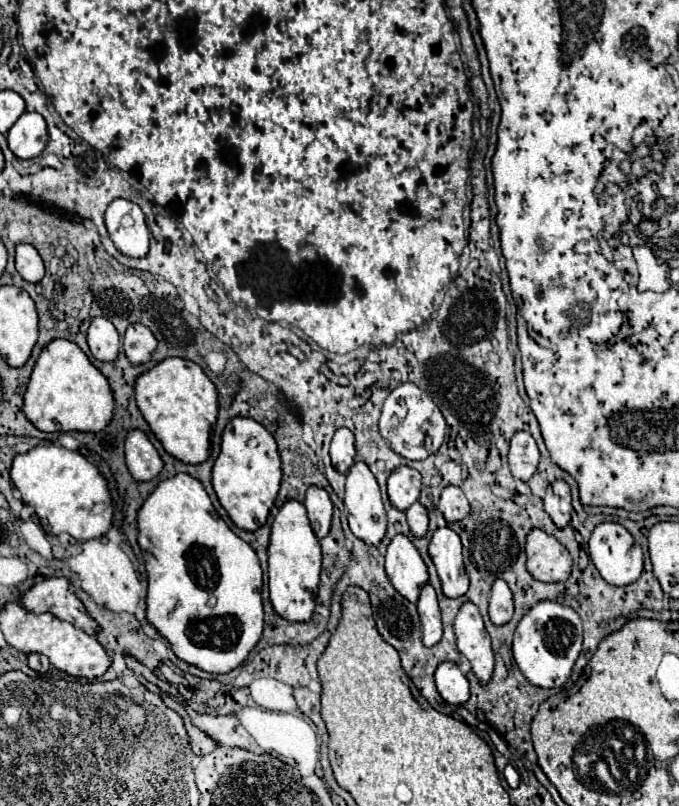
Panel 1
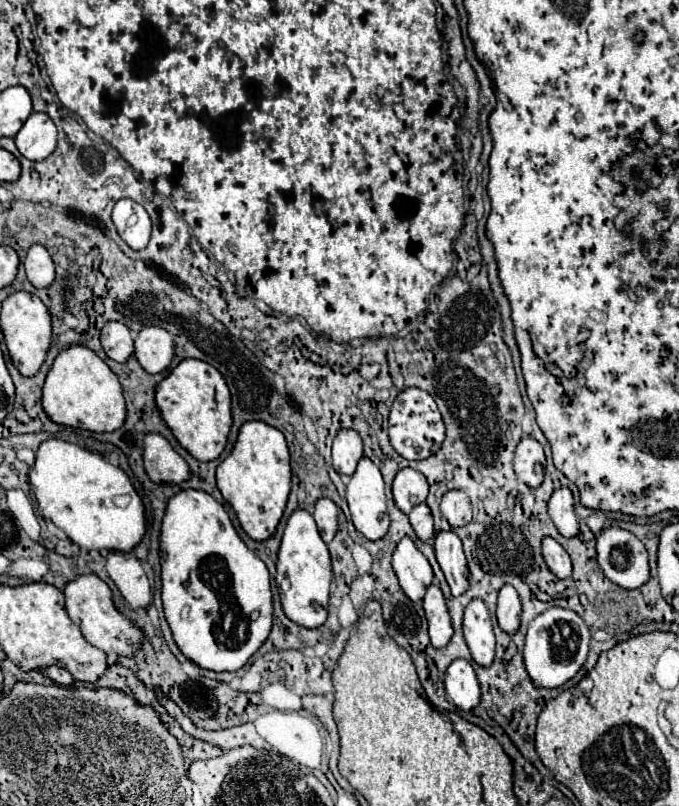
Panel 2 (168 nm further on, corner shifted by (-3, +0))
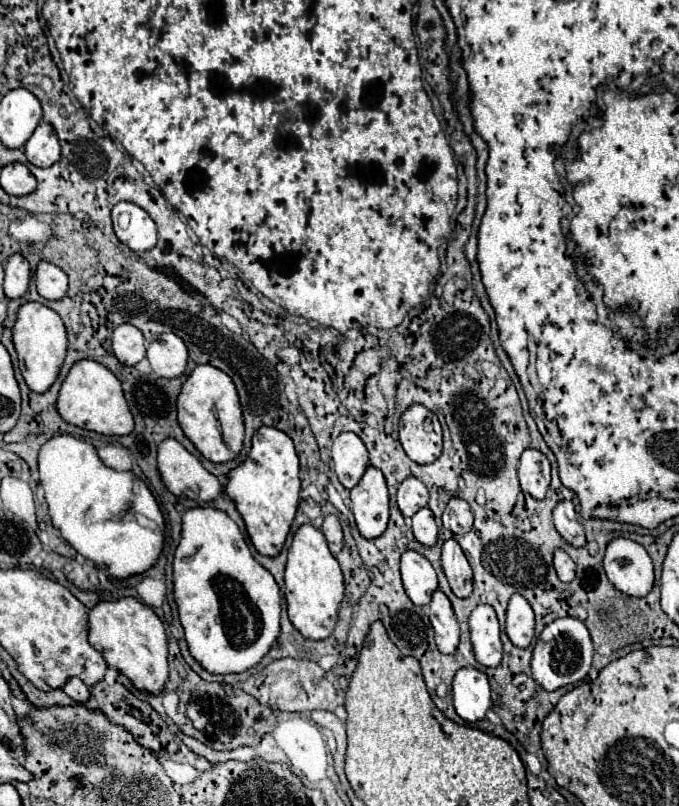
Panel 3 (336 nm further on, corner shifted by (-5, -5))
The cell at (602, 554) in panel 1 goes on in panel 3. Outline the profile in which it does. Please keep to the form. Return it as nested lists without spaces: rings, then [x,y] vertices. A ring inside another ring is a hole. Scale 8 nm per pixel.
[[[613,539],[603,561],[607,579],[625,595],[645,597],[653,587],[653,563],[643,545],[631,539]]]

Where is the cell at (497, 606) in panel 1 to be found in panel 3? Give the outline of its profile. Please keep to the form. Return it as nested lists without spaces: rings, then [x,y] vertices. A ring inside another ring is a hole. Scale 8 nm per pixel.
[[[515,593],[507,607],[507,621],[505,621],[505,633],[517,647],[529,647],[533,633],[535,633],[535,615],[531,605],[525,601],[523,595]]]

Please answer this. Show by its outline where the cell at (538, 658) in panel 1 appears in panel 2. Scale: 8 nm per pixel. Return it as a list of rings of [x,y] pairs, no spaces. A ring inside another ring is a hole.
[[[557,606],[551,610],[545,610],[527,626],[525,650],[523,650],[523,662],[525,662],[527,674],[537,686],[543,686],[543,688],[563,686],[585,664],[589,640],[591,640],[589,628],[577,612],[557,608]]]

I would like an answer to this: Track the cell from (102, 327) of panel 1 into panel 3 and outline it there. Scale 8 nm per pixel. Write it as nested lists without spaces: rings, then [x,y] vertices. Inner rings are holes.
[[[123,323],[113,331],[113,353],[123,365],[137,365],[145,357],[145,337],[131,323]]]

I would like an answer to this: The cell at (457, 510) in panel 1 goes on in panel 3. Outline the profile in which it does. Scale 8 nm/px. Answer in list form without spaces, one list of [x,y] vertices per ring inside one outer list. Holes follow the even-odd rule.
[[[453,497],[443,511],[443,527],[449,529],[453,535],[469,533],[473,527],[473,513],[469,509],[469,503]]]

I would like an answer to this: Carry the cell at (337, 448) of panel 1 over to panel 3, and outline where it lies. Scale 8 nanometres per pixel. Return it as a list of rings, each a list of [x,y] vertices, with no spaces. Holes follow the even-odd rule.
[[[347,431],[341,433],[331,449],[331,459],[333,459],[333,471],[339,477],[341,485],[347,489],[353,489],[359,479],[363,477],[365,469],[369,467],[369,453],[363,441]]]

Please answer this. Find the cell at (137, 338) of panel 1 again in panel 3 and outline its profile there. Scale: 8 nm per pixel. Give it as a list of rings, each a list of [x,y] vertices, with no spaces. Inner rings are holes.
[[[173,333],[159,335],[155,343],[147,349],[147,359],[153,367],[153,373],[159,377],[181,377],[187,369],[187,347],[181,337]]]

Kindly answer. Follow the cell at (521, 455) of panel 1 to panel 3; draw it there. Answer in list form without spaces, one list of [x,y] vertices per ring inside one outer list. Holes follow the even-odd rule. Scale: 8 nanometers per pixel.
[[[525,449],[519,461],[519,481],[521,489],[533,499],[543,499],[551,483],[549,459],[537,449]]]

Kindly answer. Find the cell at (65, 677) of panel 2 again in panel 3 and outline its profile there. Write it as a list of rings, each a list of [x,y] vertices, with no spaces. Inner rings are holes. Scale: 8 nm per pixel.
[[[73,677],[65,687],[63,687],[63,691],[73,699],[73,701],[77,701],[77,703],[85,703],[85,701],[89,701],[89,689],[87,689],[87,685],[81,681],[81,679],[77,679],[77,677]]]

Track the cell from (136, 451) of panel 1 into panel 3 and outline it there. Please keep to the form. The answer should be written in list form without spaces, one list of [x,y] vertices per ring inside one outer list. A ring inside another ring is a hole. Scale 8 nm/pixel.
[[[165,439],[159,445],[157,465],[163,483],[177,497],[187,497],[197,503],[211,503],[223,495],[219,477],[211,475],[177,439]]]

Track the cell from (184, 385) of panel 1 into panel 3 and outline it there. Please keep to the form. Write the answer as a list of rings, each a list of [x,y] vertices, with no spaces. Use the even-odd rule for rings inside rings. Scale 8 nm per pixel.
[[[197,365],[177,397],[177,417],[183,433],[193,441],[203,457],[213,463],[233,461],[243,449],[245,425],[237,389],[229,375],[213,365]]]

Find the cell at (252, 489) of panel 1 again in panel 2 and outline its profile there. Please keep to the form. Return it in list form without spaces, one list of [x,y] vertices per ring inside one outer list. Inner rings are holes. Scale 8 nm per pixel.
[[[245,422],[231,454],[217,468],[217,488],[235,510],[247,536],[267,540],[283,516],[291,488],[289,450],[283,434],[265,422]]]

